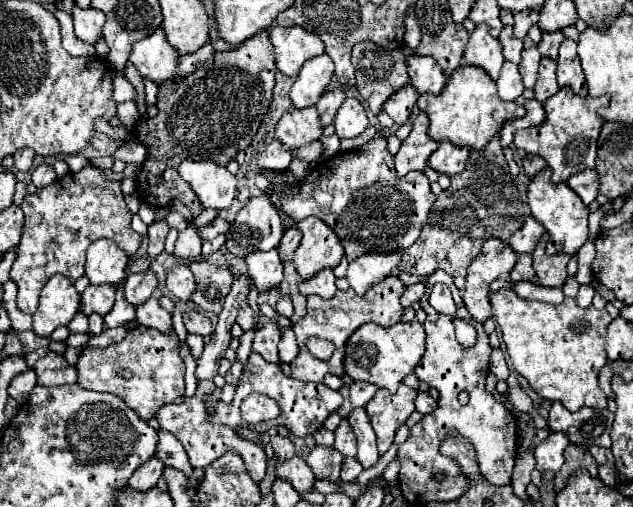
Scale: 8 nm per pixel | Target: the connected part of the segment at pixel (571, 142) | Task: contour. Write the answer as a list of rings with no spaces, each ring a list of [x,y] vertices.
[[[560,89],[556,95],[552,95],[546,103],[546,121],[540,127],[532,129],[520,129],[514,135],[514,145],[518,149],[524,149],[526,153],[542,157],[552,167],[552,181],[568,181],[570,175],[582,173],[584,169],[594,167],[596,161],[596,141],[600,135],[600,127],[604,119],[596,113],[598,107],[608,105],[608,97],[578,97],[572,89]]]

